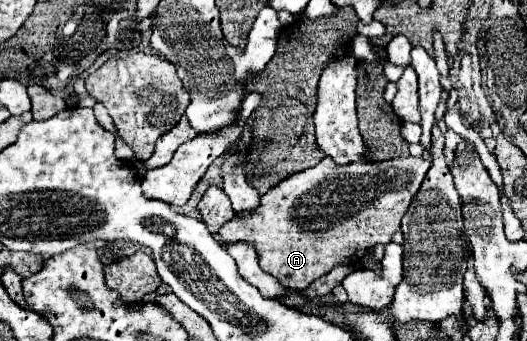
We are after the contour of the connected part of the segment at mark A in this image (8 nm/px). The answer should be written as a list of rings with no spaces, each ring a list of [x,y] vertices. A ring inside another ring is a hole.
[[[325,157],[311,169],[295,173],[269,189],[261,197],[261,205],[251,213],[239,213],[219,229],[223,243],[247,241],[253,243],[261,269],[273,275],[285,289],[307,289],[317,277],[329,273],[335,265],[355,265],[373,245],[387,245],[391,235],[399,229],[401,217],[407,211],[411,199],[421,187],[425,173],[431,167],[431,157],[399,157],[389,161],[357,161],[349,165],[335,165],[331,157]]]

